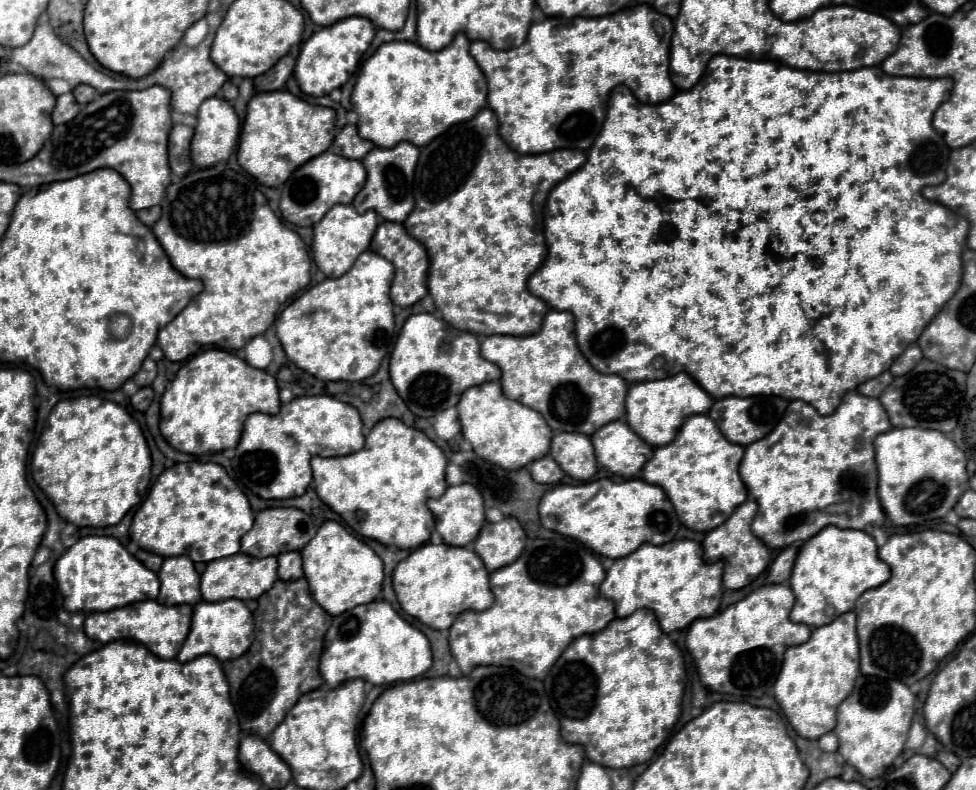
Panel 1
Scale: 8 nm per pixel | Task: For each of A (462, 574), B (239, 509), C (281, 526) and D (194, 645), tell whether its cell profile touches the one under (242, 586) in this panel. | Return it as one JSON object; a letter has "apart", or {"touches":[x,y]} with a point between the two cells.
{"A":"apart","B":{"touches":[223,557]},"C":{"touches":[256,556]},"D":{"touches":[224,600]}}

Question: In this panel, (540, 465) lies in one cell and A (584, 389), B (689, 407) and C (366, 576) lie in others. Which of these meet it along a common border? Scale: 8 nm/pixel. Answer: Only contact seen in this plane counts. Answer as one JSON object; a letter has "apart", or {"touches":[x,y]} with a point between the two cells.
{"A":"apart","B":"apart","C":"apart"}

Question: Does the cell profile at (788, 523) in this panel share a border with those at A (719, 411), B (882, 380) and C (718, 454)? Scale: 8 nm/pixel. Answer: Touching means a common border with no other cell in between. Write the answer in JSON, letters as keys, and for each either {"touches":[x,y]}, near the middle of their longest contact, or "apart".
{"A":{"touches":[773,427]},"B":{"touches":[865,395]},"C":{"touches":[740,476]}}

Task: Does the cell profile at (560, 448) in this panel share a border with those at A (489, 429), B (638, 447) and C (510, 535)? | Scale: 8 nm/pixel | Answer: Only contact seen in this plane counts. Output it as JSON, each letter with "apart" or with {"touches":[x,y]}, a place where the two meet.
{"A":{"touches":[549,443]},"B":{"touches":[594,452]},"C":"apart"}

